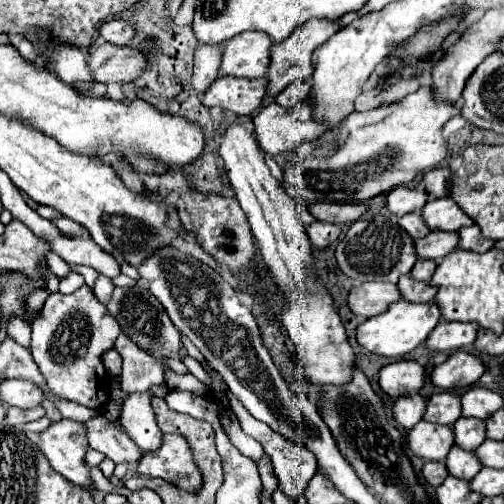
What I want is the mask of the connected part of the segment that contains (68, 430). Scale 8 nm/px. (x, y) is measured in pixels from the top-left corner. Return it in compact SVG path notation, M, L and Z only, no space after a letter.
M76 421L76 439L74 437L74 425L68 423L54 423L46 431L40 433L40 451L46 455L50 465L64 475L70 483L84 487L96 497L96 487L90 479L88 465L84 461L84 455L88 451L88 435L84 423Z

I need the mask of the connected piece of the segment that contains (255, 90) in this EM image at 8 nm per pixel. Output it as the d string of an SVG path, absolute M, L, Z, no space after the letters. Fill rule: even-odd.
M218 77L202 95L206 107L220 107L236 115L252 115L266 95L268 77L260 79L238 79L238 77Z

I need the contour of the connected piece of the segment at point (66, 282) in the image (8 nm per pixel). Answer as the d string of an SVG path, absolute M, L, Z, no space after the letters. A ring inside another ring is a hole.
M71 272L66 279L60 281L60 293L74 293L84 285L84 277L78 273Z

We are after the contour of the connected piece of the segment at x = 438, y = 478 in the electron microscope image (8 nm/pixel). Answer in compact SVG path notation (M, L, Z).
M428 461L428 463L424 463L424 467L422 467L422 477L426 479L426 483L428 485L432 485L432 487L438 487L446 477L448 477L448 471L444 469L444 463L432 463L432 461Z

